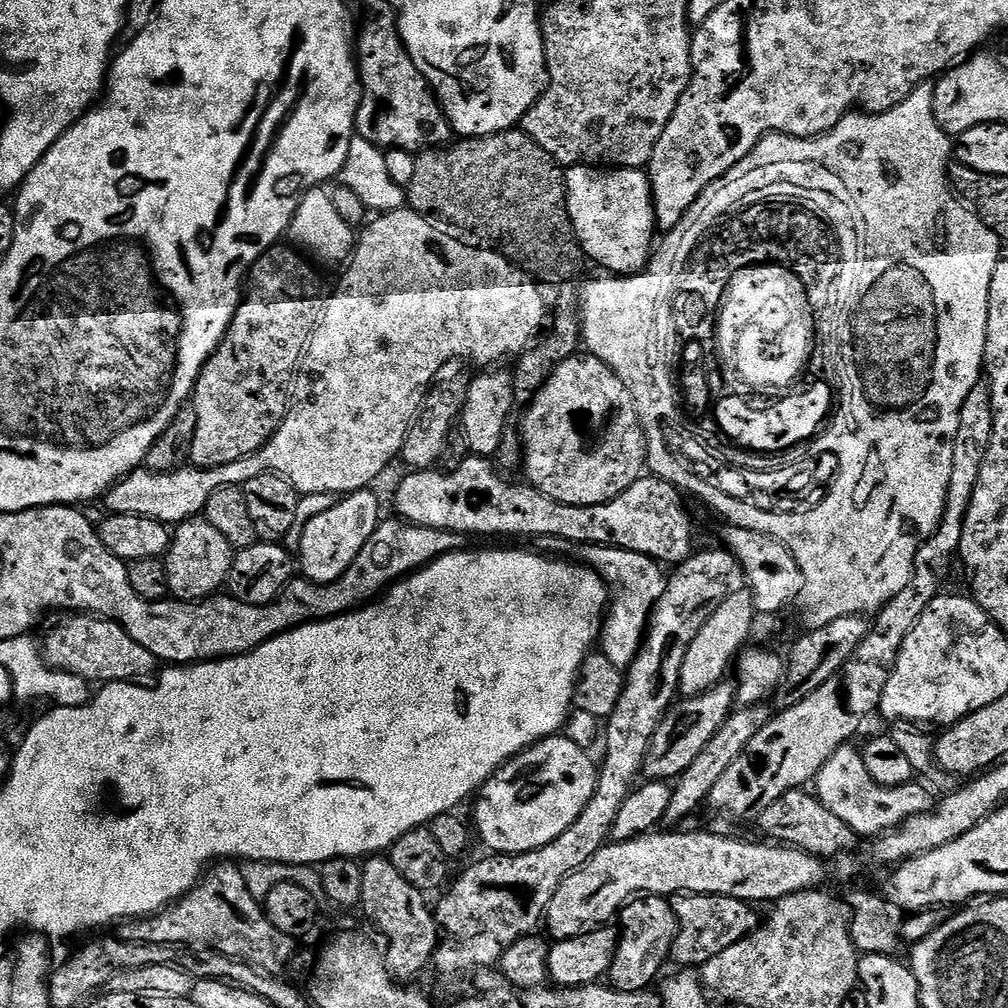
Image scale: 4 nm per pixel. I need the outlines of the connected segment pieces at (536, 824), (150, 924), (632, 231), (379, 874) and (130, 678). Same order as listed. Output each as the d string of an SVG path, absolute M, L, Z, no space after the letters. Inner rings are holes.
M557 734L530 745L504 763L475 797L474 832L475 835L476 832L480 835L481 842L488 847L487 851L492 854L515 854L538 850L554 842L554 838L558 838L558 834L562 834L562 830L566 830L566 826L570 826L570 822L574 822L574 818L586 810L586 802L590 802L594 794L598 768L595 763L592 765L592 760L587 755L589 753L585 749L570 742L566 735Z
M232 862L211 865L181 900L153 916L125 923L123 939L134 944L174 944L221 952L265 974L283 973L280 971L291 962L297 941L268 921L261 901L252 897L243 871L236 867Z
M571 165L565 171L565 184L567 210L583 255L601 264L608 274L630 276L644 271L653 251L654 233L652 187L647 171L639 168L605 170L595 165Z
M387 855L369 856L363 861L362 894L360 904L364 916L388 939L386 951L387 972L397 982L410 982L424 967L433 963L438 943L436 917L425 893L406 882L398 870L394 870Z
M68 614L42 640L43 660L50 668L81 676L87 682L140 682L158 668L158 661L146 646L138 646L122 625L95 614Z

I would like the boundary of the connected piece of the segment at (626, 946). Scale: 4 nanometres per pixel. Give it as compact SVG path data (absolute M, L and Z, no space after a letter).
M637 894L618 913L618 939L614 962L607 979L611 987L620 992L642 992L653 987L656 975L669 963L672 943L680 928L678 918L672 909L672 900L666 896L645 896Z

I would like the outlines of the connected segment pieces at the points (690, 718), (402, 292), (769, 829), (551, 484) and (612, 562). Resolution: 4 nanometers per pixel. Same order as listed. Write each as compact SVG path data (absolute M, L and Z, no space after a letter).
M728 678L701 696L677 699L662 718L660 729L648 747L643 775L652 782L672 782L679 778L692 765L694 758L706 750L710 738L722 730L722 722L726 722L726 718L732 715L737 704L736 684Z
M407 207L377 215L373 220L376 221L372 225L369 223L363 229L364 233L362 231L359 233L354 251L343 269L343 271L345 270L344 277L341 278L336 293L333 296L331 293L324 301L320 321L316 324L310 342L304 347L304 353L294 377L287 415L281 421L280 428L273 433L267 443L254 454L242 458L238 462L226 462L226 466L214 466L213 468L185 466L173 472L149 472L147 467L141 466L135 472L130 472L121 480L117 480L108 489L102 504L108 507L109 513L149 516L152 520L159 520L161 524L175 526L181 524L183 520L199 517L204 511L206 502L210 502L211 496L218 494L218 490L223 488L243 489L244 484L250 482L250 478L258 478L263 472L272 472L275 476L282 476L289 480L301 497L326 494L341 498L347 496L349 492L362 491L364 488L375 485L375 480L387 470L388 463L399 457L400 451L404 449L404 440L408 437L408 427L412 424L412 419L420 413L424 395L432 387L443 368L464 358L460 356L469 356L474 363L484 364L480 366L496 366L499 365L496 364L499 360L510 359L509 361L511 361L513 358L519 357L520 353L541 335L546 324L544 296L540 293L541 285L533 280L527 272L510 263L504 256L499 256L497 252L492 252L488 248L466 246L462 242L458 242L458 238L450 238L450 234L443 227L437 226L427 216L411 211Z
M797 790L782 794L778 802L766 806L766 810L759 813L760 828L768 835L765 837L784 846L803 848L821 858L839 858L851 853L852 847L858 843L856 833L850 830L850 826L846 826L846 822L842 822L842 818L830 814L830 810L826 810L815 795L807 796L806 793L807 791Z
M577 354L566 358L566 362L562 362L562 366L558 366L558 370L554 370L554 374L550 374L550 378L534 393L531 404L527 405L523 412L522 472L528 475L525 476L527 483L531 484L533 488L542 490L542 494L546 494L558 502L566 502L570 506L594 506L598 502L610 502L610 498L618 498L618 494L622 494L635 480L645 475L648 463L648 440L644 436L644 428L640 425L636 400L630 394L630 390L626 390L622 378L618 378L618 374L611 364L602 362L597 356Z
M585 544L579 552L581 556L579 559L600 575L612 595L610 607L602 620L602 635L598 640L599 651L603 652L606 658L610 658L614 666L626 670L634 662L640 644L644 641L644 630L648 626L652 607L664 593L665 569L646 554L638 554L605 544Z

